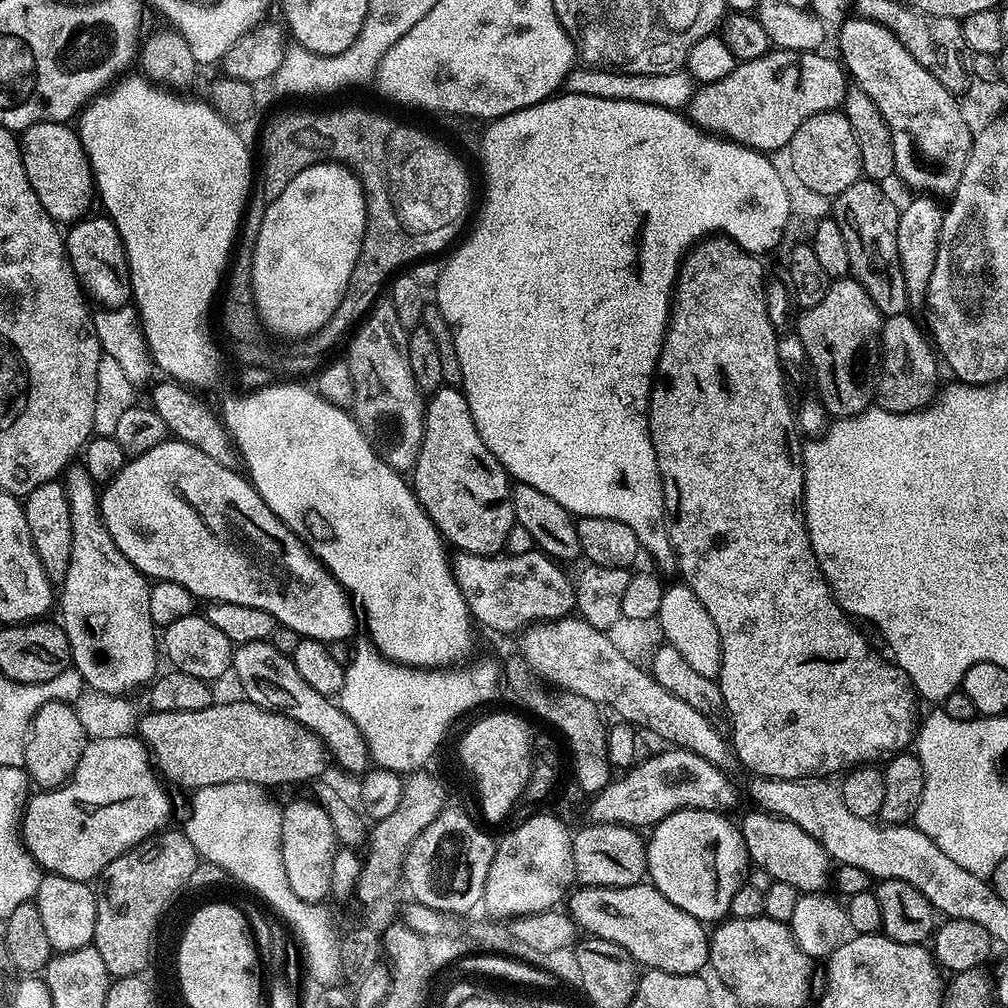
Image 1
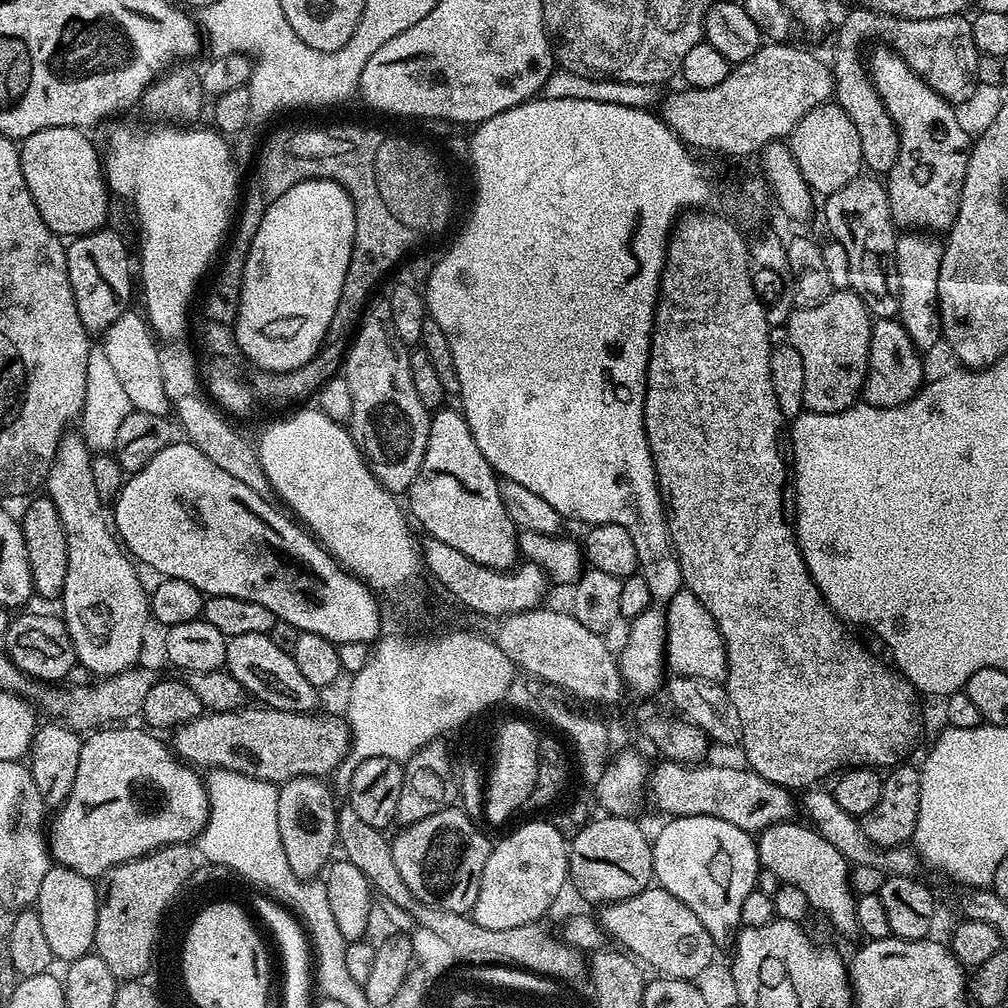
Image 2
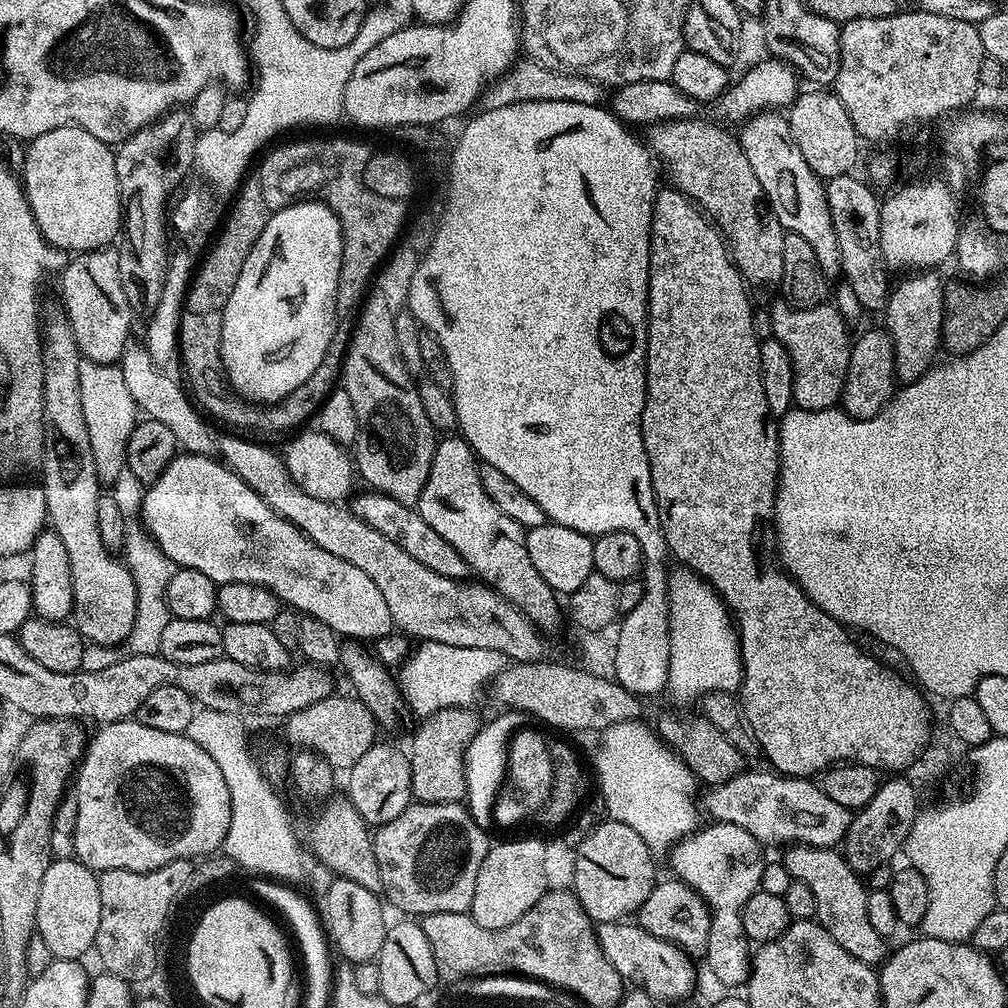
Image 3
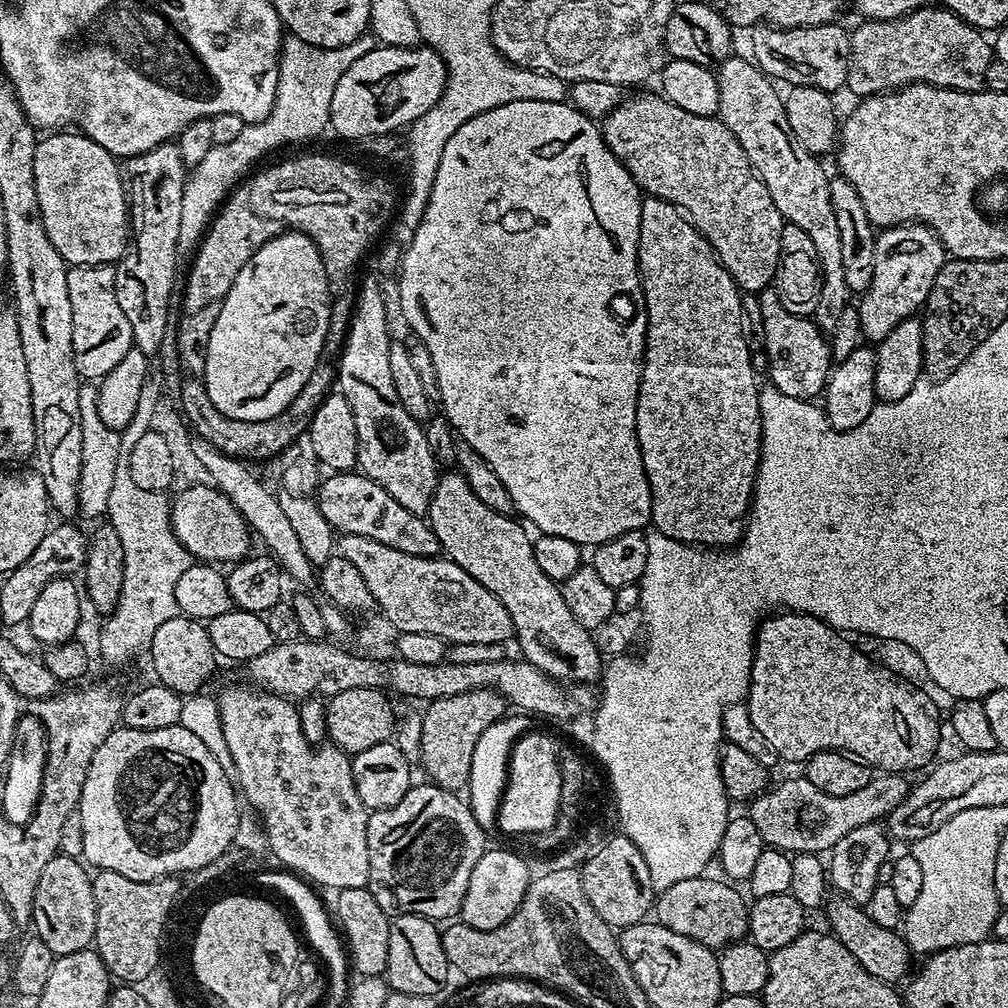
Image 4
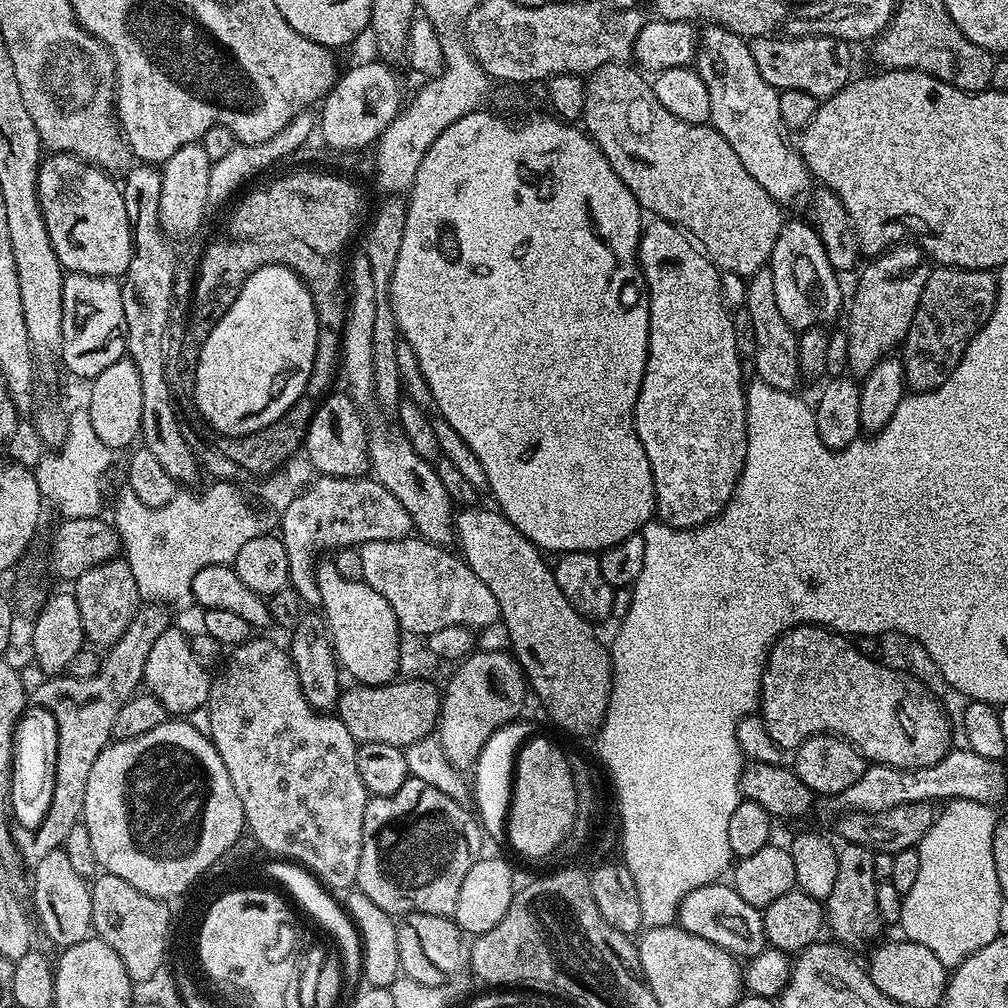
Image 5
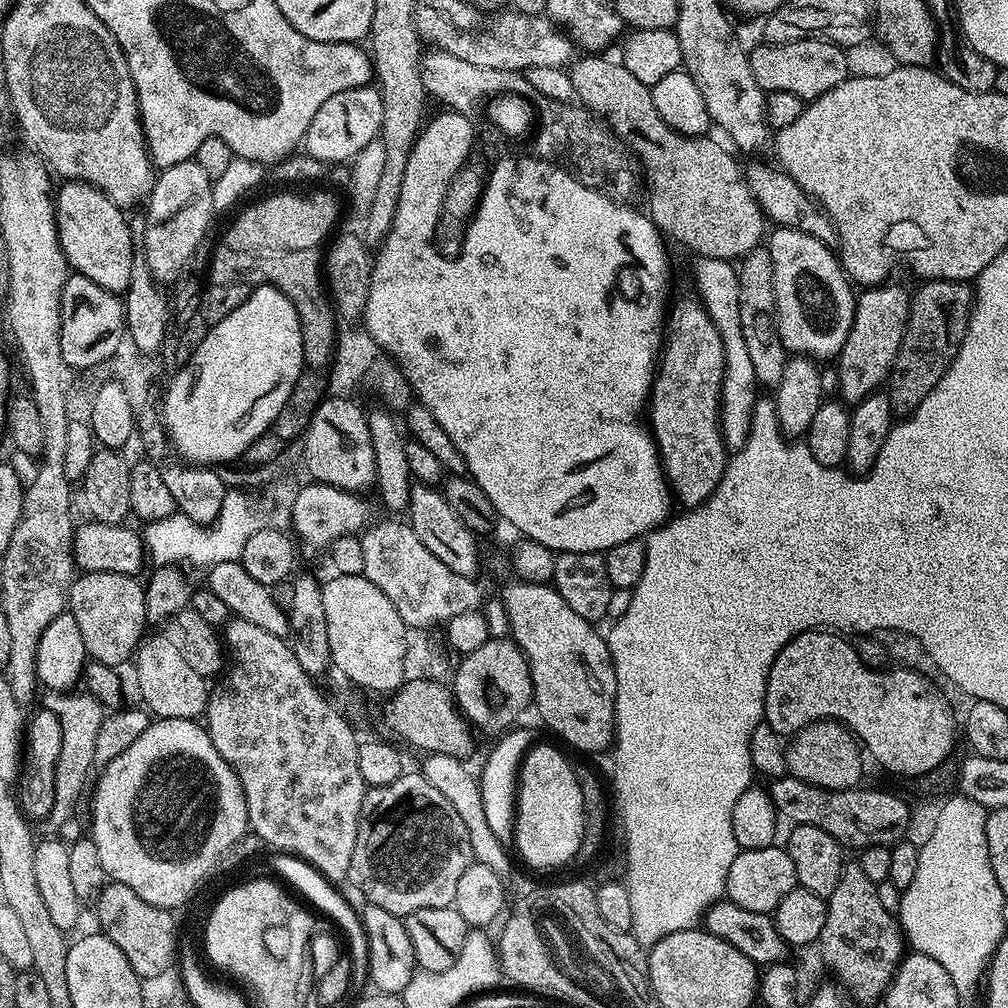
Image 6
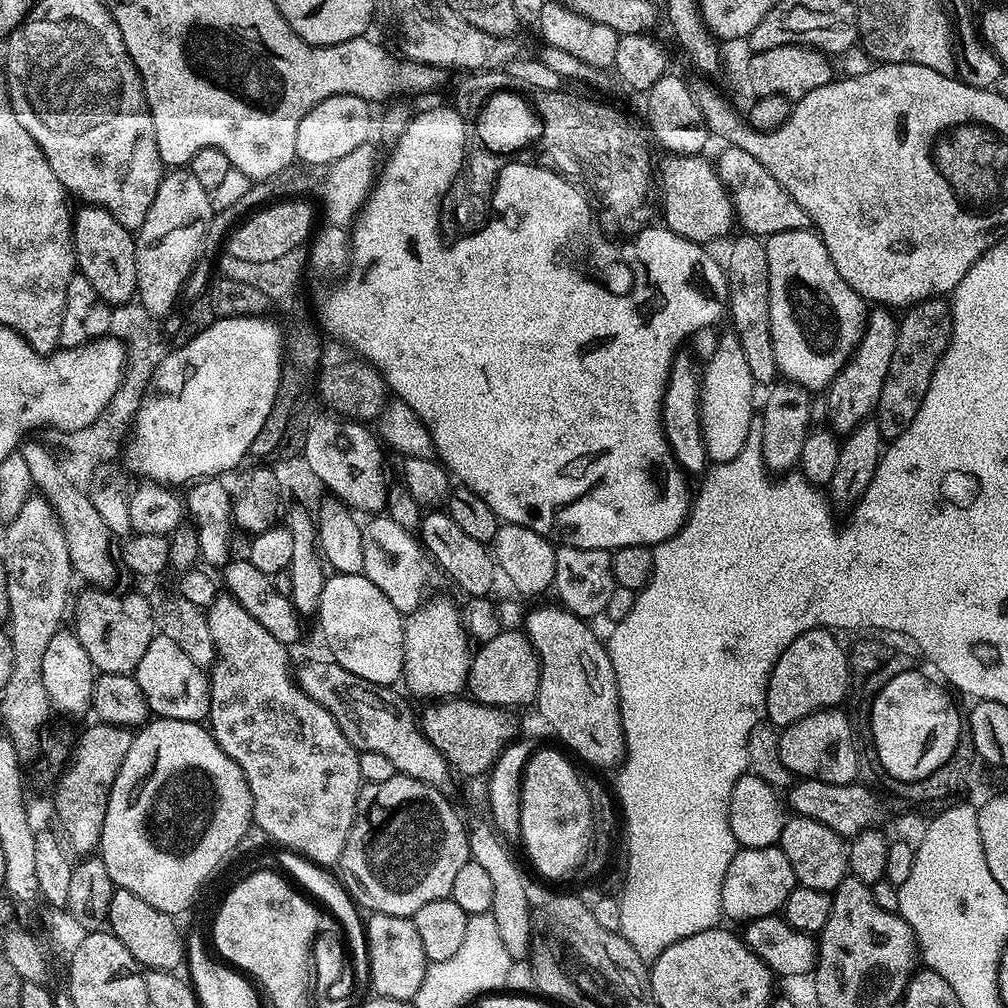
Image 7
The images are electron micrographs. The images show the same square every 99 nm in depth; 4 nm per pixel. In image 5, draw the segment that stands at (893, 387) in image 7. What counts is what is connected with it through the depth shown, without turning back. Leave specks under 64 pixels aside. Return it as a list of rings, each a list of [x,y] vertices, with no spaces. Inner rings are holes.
[[[936,266],[931,269],[918,310],[914,310],[914,322],[902,345],[904,382],[913,393],[929,392],[958,366],[966,346],[976,337],[981,324],[988,319],[996,304],[995,271],[966,270]]]

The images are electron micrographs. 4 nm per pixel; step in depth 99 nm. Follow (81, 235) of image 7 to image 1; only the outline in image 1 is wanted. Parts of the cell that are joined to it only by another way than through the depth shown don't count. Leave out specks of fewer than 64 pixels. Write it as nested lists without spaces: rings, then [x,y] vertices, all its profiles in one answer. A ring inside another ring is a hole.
[[[38,122],[34,126],[23,129],[19,137],[22,166],[26,166],[26,178],[30,178],[30,186],[34,186],[34,194],[38,194],[38,202],[42,202],[42,210],[50,214],[50,218],[61,225],[68,226],[89,215],[91,204],[94,204],[94,185],[92,167],[86,158],[83,146],[80,145],[80,133],[68,124],[54,122]]]

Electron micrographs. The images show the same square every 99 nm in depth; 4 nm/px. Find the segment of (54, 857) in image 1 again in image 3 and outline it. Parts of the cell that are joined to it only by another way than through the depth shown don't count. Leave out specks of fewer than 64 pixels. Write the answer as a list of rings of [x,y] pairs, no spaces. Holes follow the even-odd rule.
[[[135,718],[105,723],[96,737],[87,741],[84,758],[78,765],[78,771],[74,776],[74,795],[78,802],[78,822],[74,826],[70,837],[70,848],[76,852],[75,859],[93,872],[99,874],[106,870],[134,870],[135,872],[149,872],[158,870],[175,860],[192,860],[193,858],[204,858],[215,853],[223,845],[230,826],[231,806],[230,793],[227,789],[222,771],[201,746],[195,745],[183,732],[178,734],[166,734],[166,730],[150,730],[150,726],[142,726]]]

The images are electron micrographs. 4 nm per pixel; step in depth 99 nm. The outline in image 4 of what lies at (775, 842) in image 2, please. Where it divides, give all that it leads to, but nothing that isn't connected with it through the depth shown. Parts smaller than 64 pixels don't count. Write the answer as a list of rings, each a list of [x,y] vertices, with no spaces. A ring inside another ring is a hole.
[[[843,898],[829,899],[826,904],[827,912],[829,924],[827,927],[831,935],[835,936],[838,942],[842,942],[842,946],[846,946],[846,950],[850,950],[854,958],[858,958],[862,970],[874,974],[874,978],[884,980],[891,985],[895,985],[896,980],[903,981],[909,975],[913,967],[914,953],[897,929],[878,926],[878,922],[871,920],[861,905],[853,904],[851,900]],[[908,967],[910,967],[909,972]]]

